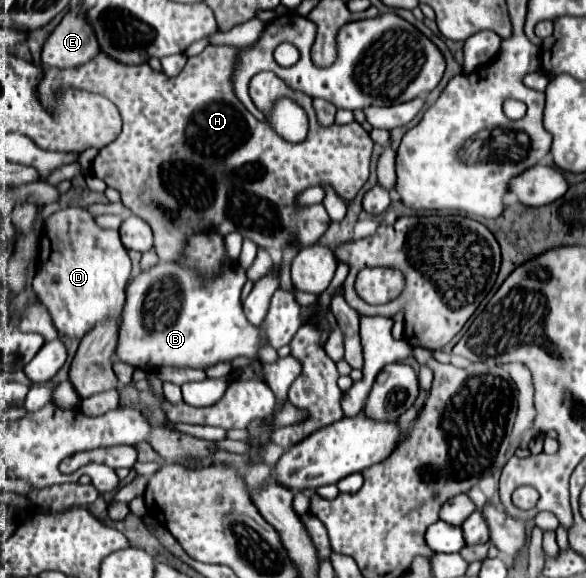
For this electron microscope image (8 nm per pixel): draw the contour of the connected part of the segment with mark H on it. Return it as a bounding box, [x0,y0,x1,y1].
[38,45,374,261]

